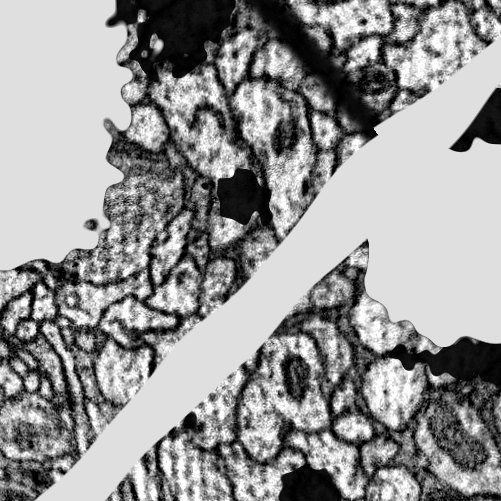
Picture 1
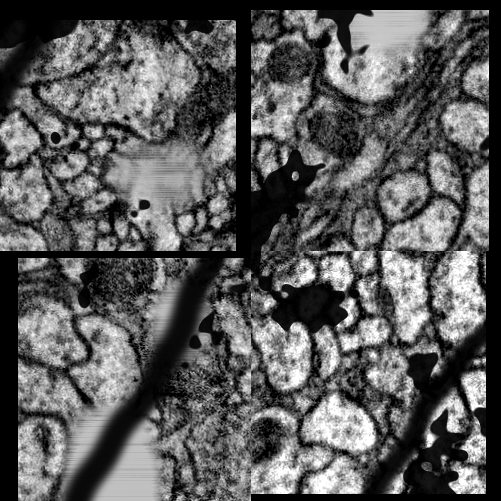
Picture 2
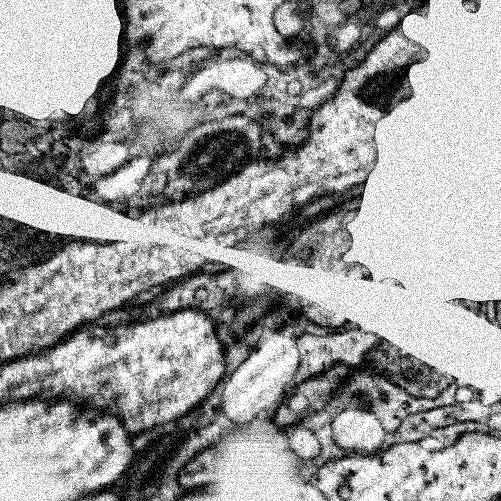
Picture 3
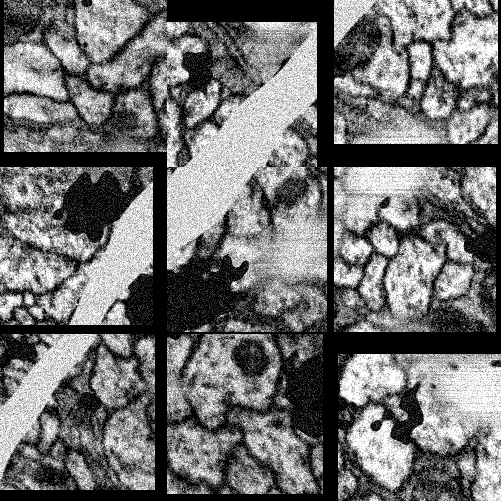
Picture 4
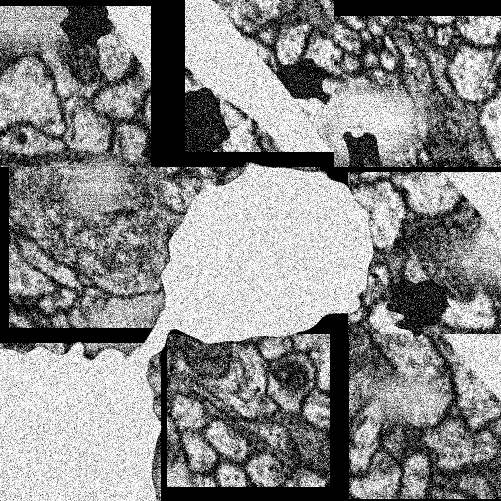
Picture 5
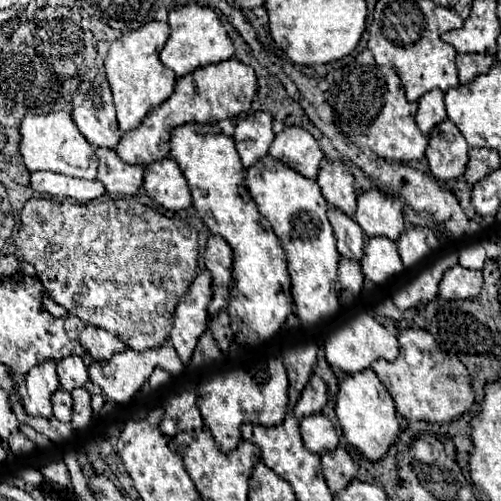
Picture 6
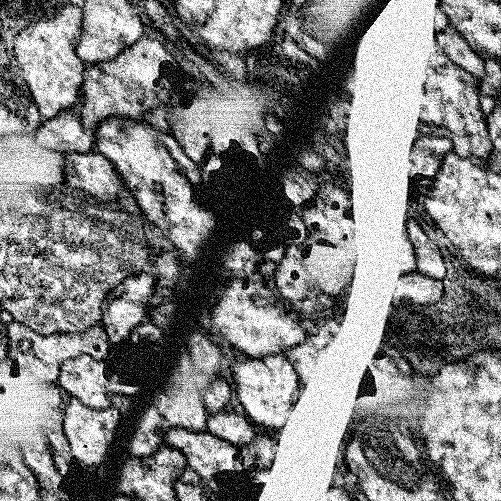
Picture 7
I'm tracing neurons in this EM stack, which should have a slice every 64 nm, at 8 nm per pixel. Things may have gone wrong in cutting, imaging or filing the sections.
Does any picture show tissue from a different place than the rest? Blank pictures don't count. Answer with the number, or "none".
3

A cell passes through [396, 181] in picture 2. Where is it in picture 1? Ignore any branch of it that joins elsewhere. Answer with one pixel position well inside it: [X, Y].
[277, 59]

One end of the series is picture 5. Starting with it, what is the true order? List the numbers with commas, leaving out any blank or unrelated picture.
5, 7, 1, 6, 4, 2

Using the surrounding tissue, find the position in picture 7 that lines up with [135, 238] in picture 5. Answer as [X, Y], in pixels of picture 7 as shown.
[57, 277]

